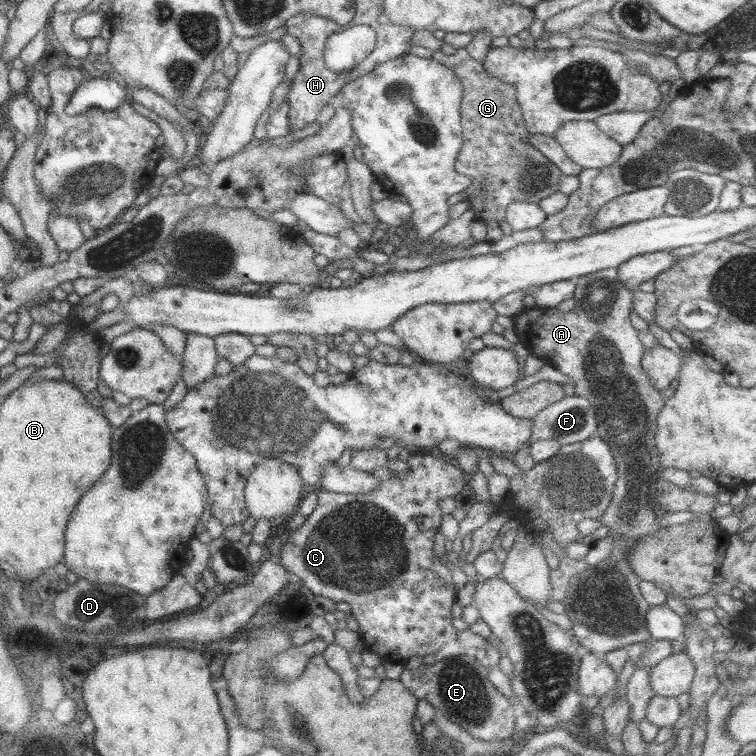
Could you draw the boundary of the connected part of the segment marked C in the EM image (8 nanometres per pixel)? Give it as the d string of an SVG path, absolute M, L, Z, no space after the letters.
M438 452L416 453L408 457L408 471L404 474L392 472L392 477L386 481L380 481L374 491L364 494L338 494L337 492L320 489L317 493L318 505L316 509L306 517L306 521L294 531L289 531L288 538L284 541L280 551L279 562L282 568L286 568L291 576L300 578L301 586L315 597L324 596L333 602L346 602L350 606L350 614L358 622L359 634L364 651L374 652L380 656L390 656L394 662L405 663L412 656L420 655L422 658L432 652L437 652L453 639L455 628L452 626L452 605L458 600L457 592L452 582L452 571L448 569L446 561L440 559L434 551L436 533L440 530L442 522L442 510L440 500L442 498L454 497L464 488L467 483L464 479L464 471L457 465L456 461L440 456Z

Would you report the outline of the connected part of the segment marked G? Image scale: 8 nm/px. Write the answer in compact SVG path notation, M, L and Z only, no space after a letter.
M434 51L432 60L440 62L457 73L462 83L461 126L464 143L458 151L454 168L462 176L472 179L462 192L468 209L474 210L472 220L480 220L488 228L488 222L506 218L506 209L514 201L539 203L559 191L560 169L542 155L530 142L530 134L524 128L521 111L515 99L512 85L490 76L477 60L462 58L456 54L447 56Z

